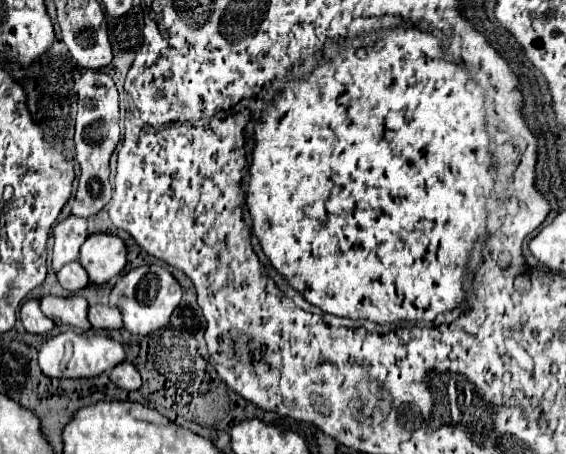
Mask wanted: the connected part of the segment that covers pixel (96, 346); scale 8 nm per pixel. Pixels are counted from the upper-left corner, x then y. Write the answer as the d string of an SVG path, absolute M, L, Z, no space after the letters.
M68 330L64 334L46 340L38 352L40 368L50 378L92 378L106 370L112 370L122 360L124 360L124 348L116 340L108 336L84 334L74 330Z

